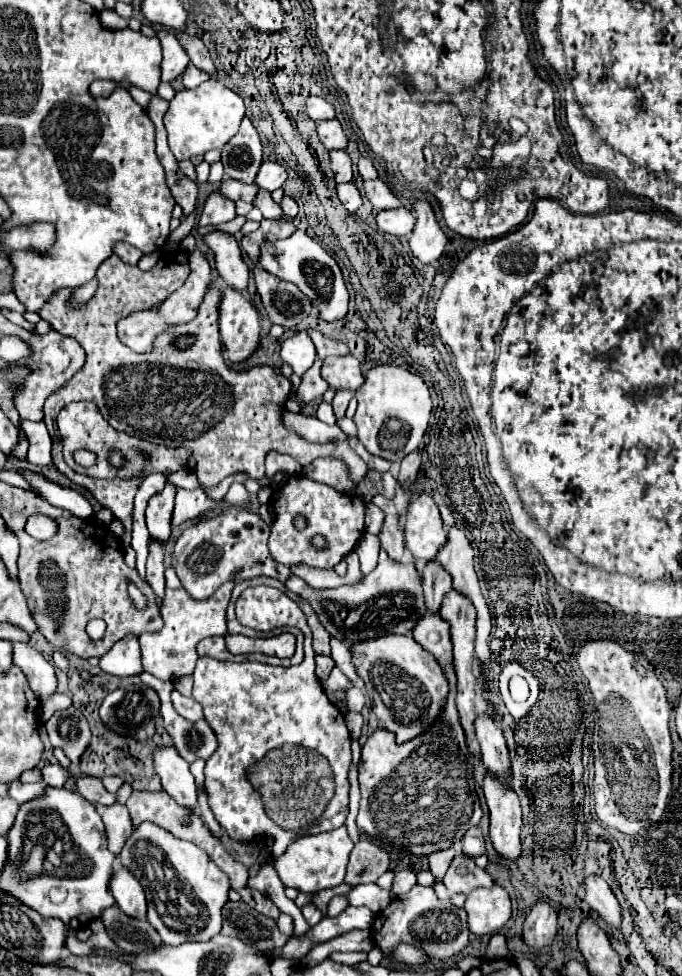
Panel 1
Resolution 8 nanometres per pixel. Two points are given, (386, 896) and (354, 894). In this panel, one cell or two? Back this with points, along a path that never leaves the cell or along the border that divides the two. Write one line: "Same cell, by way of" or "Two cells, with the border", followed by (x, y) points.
Same cell, by way of (370, 896)

